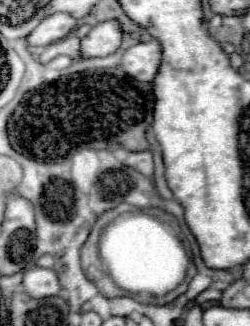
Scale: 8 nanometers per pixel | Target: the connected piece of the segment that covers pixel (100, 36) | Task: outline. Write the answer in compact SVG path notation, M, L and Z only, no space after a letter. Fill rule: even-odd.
M105 20L91 28L91 32L81 40L81 52L85 58L113 54L123 40L123 30L117 20Z

